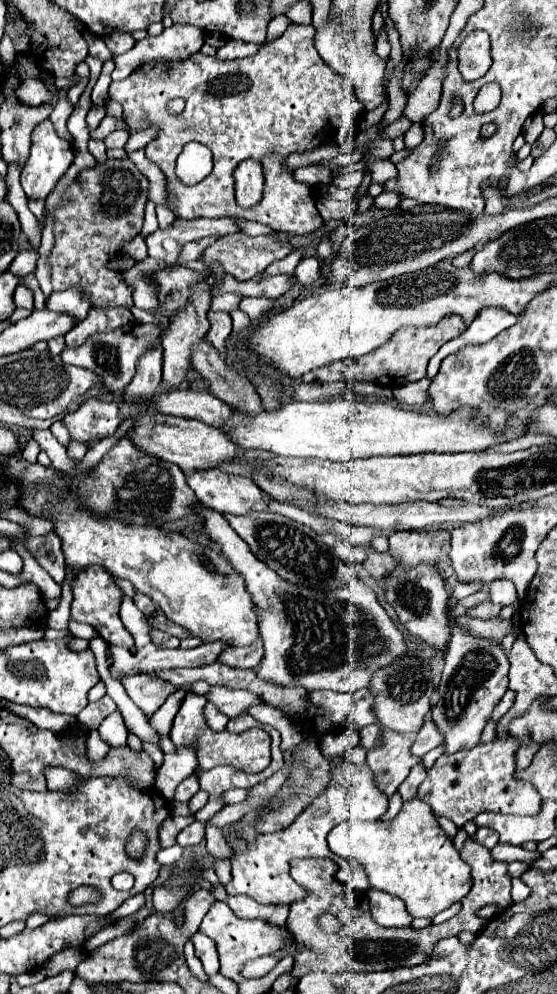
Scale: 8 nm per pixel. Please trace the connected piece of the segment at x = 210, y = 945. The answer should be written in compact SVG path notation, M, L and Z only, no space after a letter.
M194 933L192 937L192 943L194 943L194 947L196 947L196 957L202 961L202 965L204 965L204 971L208 973L208 975L214 975L214 973L218 973L218 953L216 953L216 943L208 937L208 935L204 935L204 933Z

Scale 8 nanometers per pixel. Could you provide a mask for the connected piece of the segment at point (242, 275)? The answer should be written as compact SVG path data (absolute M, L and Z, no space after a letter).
M234 233L234 235L228 235L228 237L220 237L216 239L202 255L204 263L210 265L214 261L220 261L224 271L230 273L234 279L238 281L246 281L250 277L254 277L256 273L262 273L272 261L276 259L282 259L286 257L294 247L288 243L288 241L280 241L272 235L260 235L260 237L250 237L246 233Z

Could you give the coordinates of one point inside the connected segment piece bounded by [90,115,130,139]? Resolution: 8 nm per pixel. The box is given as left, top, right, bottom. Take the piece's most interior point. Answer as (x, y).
(109, 124)

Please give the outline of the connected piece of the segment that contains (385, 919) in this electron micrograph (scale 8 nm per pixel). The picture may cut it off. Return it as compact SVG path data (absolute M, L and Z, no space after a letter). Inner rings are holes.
M372 887L366 893L370 899L372 917L382 927L408 927L412 923L412 915L406 911L406 905L400 897Z

